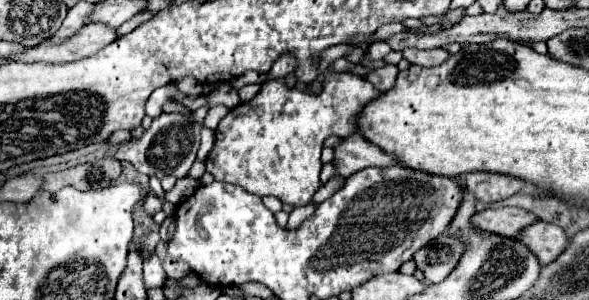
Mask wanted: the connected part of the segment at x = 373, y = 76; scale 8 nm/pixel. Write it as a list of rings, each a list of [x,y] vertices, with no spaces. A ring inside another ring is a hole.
[[[386,64],[384,68],[376,68],[374,72],[370,72],[368,76],[364,76],[366,80],[370,80],[374,84],[374,88],[378,88],[380,92],[388,92],[394,82],[396,82],[396,76],[398,76],[398,68]]]

